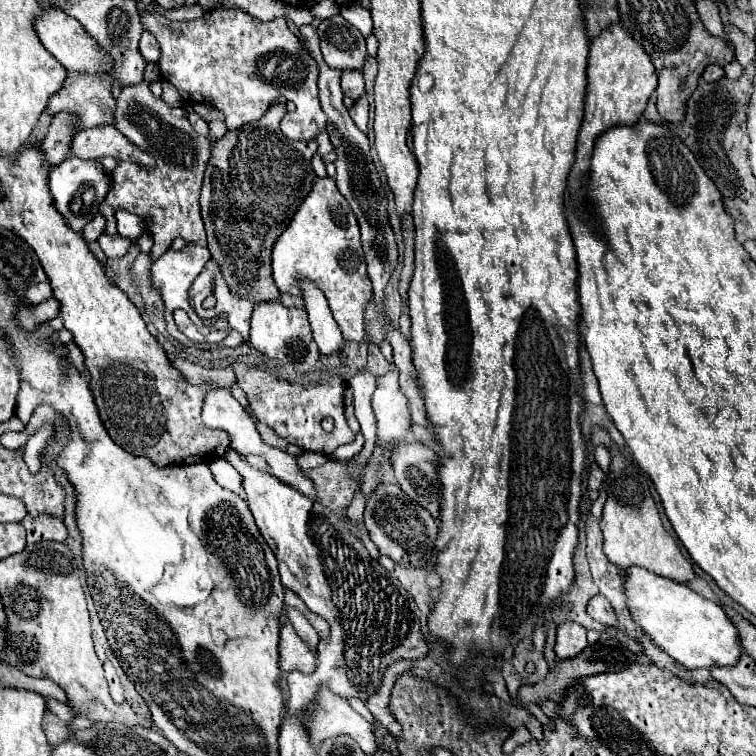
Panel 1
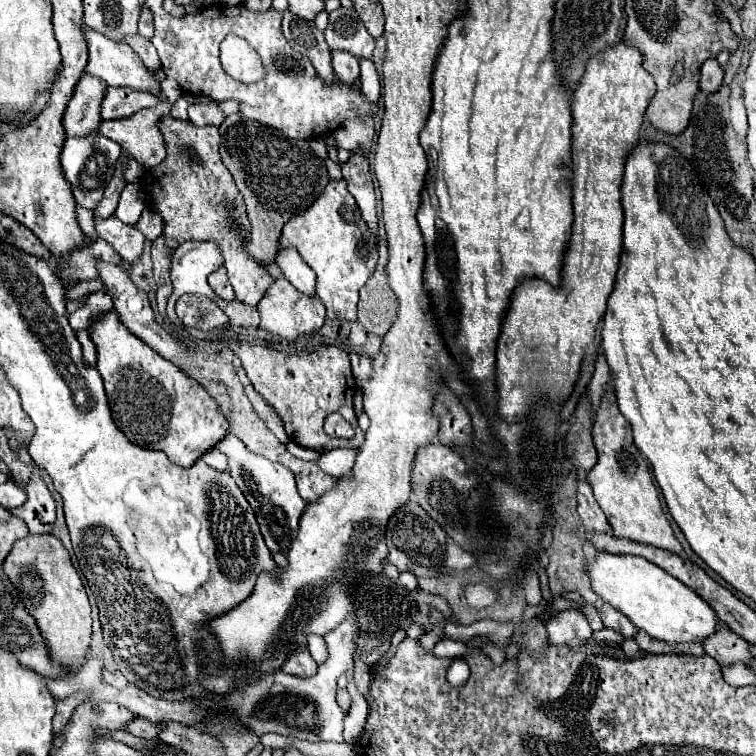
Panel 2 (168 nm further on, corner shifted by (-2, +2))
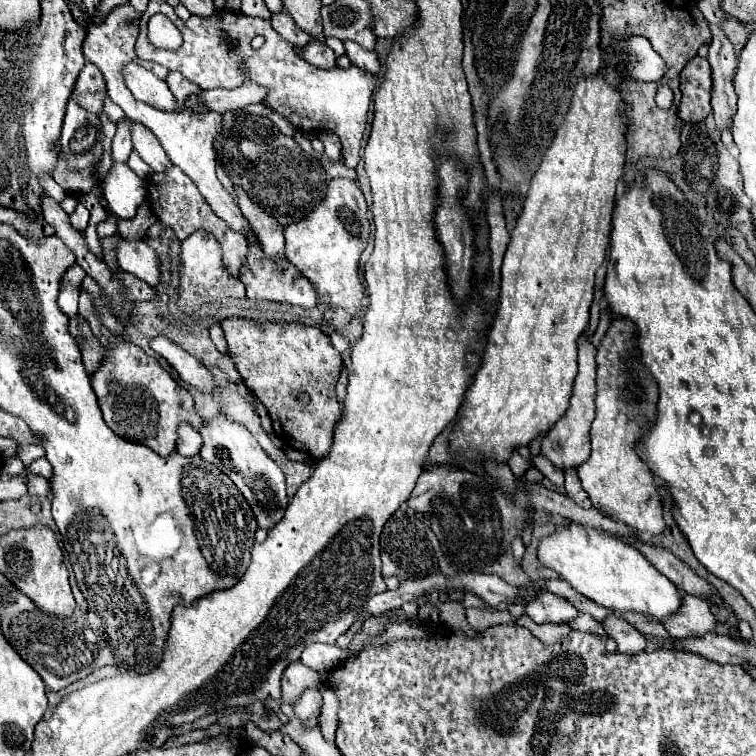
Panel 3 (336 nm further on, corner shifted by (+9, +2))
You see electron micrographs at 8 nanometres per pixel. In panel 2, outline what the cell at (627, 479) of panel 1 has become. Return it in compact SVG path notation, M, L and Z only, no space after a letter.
M609 378L603 388L605 394L601 398L601 406L597 410L597 418L593 426L593 440L599 452L599 460L593 466L593 470L587 472L587 482L593 486L593 494L599 506L603 508L609 524L613 526L615 536L645 542L683 556L683 548L675 538L671 524L661 510L659 492L653 484L647 458L635 446L631 426L617 408L613 378Z

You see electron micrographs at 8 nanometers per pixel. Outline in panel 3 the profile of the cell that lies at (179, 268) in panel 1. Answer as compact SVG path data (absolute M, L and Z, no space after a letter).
M198 230L192 236L188 236L182 242L182 250L180 250L180 286L178 286L178 300L192 304L198 308L202 308L204 304L222 304L226 300L244 300L244 284L232 276L226 274L224 264L222 264L222 252L220 246L216 242L216 238L212 238L210 232Z

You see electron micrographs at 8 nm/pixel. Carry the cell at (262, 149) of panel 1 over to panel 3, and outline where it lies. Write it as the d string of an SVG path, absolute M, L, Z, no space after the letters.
M244 110L222 114L214 150L232 184L242 188L252 202L272 214L282 226L298 222L324 198L326 174L320 162L302 152L294 138L284 136L266 116L252 116Z

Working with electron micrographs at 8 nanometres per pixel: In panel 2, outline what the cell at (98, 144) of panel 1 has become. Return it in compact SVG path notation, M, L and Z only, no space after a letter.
M159 102L155 108L143 108L133 116L119 120L103 120L99 134L113 138L127 150L141 166L153 168L165 160L165 140L159 132L159 116L171 110L169 102Z

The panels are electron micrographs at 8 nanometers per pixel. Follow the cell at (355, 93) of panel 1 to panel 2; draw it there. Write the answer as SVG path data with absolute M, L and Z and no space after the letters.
M331 50L331 66L341 82L353 84L359 78L359 60L343 50Z

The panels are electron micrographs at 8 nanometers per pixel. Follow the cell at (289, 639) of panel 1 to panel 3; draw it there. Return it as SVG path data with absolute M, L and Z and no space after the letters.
M296 660L282 674L282 698L284 702L292 702L302 694L304 688L318 684L320 684L318 674L308 666L304 666L300 660Z

